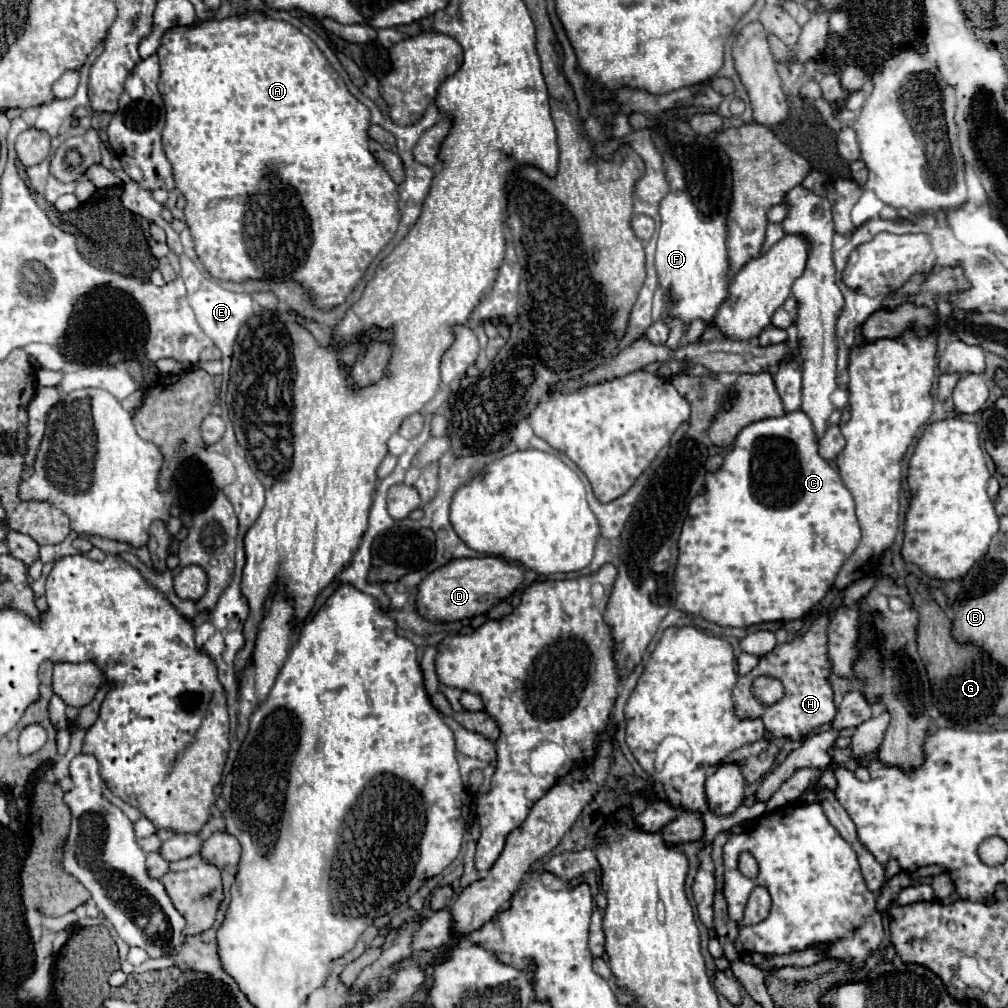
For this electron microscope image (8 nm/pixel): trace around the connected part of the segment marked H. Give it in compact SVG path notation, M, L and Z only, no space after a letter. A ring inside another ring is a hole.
M822 614L814 620L812 628L788 644L778 644L774 652L760 658L760 664L746 676L738 678L738 684L734 688L734 704L736 714L740 718L754 718L760 716L766 730L774 736L786 736L792 740L804 740L814 728L832 722L836 716L836 708L832 702L832 688L828 682L830 676L830 662L826 654L826 626L828 616ZM758 676L774 676L784 686L784 698L778 700L772 706L762 704L752 694L752 680Z

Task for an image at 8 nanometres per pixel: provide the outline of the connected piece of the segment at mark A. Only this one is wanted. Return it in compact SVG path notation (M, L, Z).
M252 10L244 14L234 14L222 20L206 20L190 26L172 26L164 32L158 48L160 58L160 80L158 90L166 108L166 126L162 132L162 144L168 162L172 164L174 180L178 190L186 198L186 224L196 242L196 254L206 266L206 270L218 280L244 282L248 278L268 278L268 280L298 280L316 300L316 306L330 310L346 300L354 290L358 280L364 276L370 262L378 252L390 242L398 228L398 192L396 184L390 180L382 164L368 150L368 126L370 112L360 104L346 88L344 80L330 66L320 48L304 36L296 26L284 20L274 20L266 12Z

